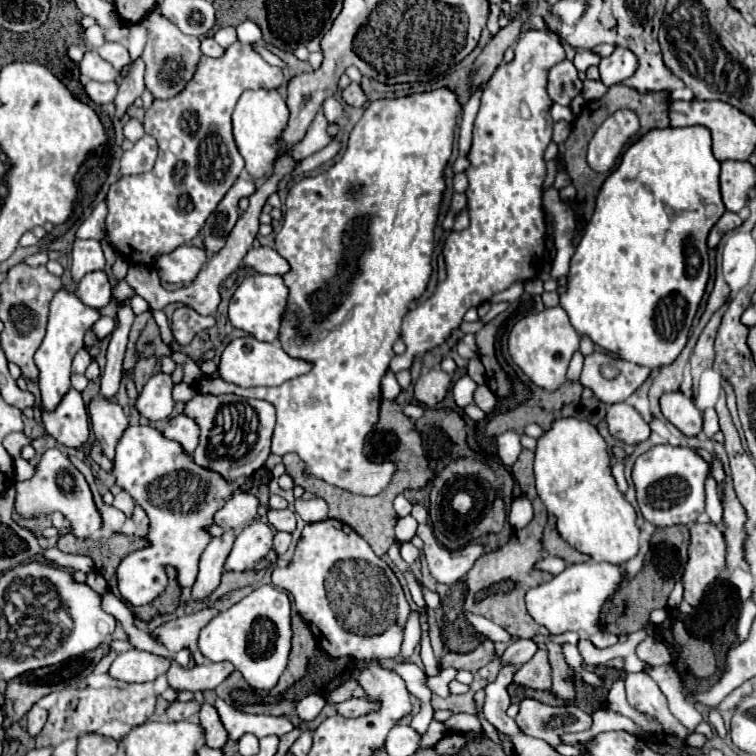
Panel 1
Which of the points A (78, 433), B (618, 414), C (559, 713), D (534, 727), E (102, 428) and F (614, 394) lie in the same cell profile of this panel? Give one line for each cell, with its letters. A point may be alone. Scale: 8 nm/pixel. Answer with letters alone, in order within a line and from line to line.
A
B
C D
E
F

